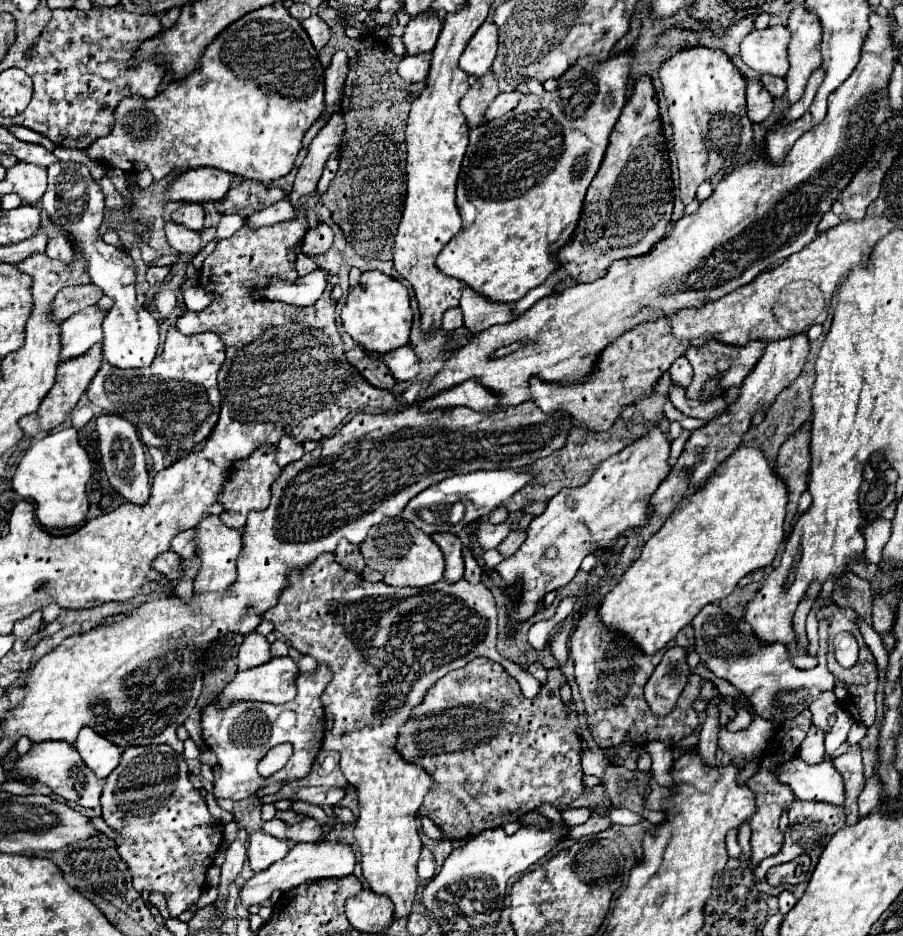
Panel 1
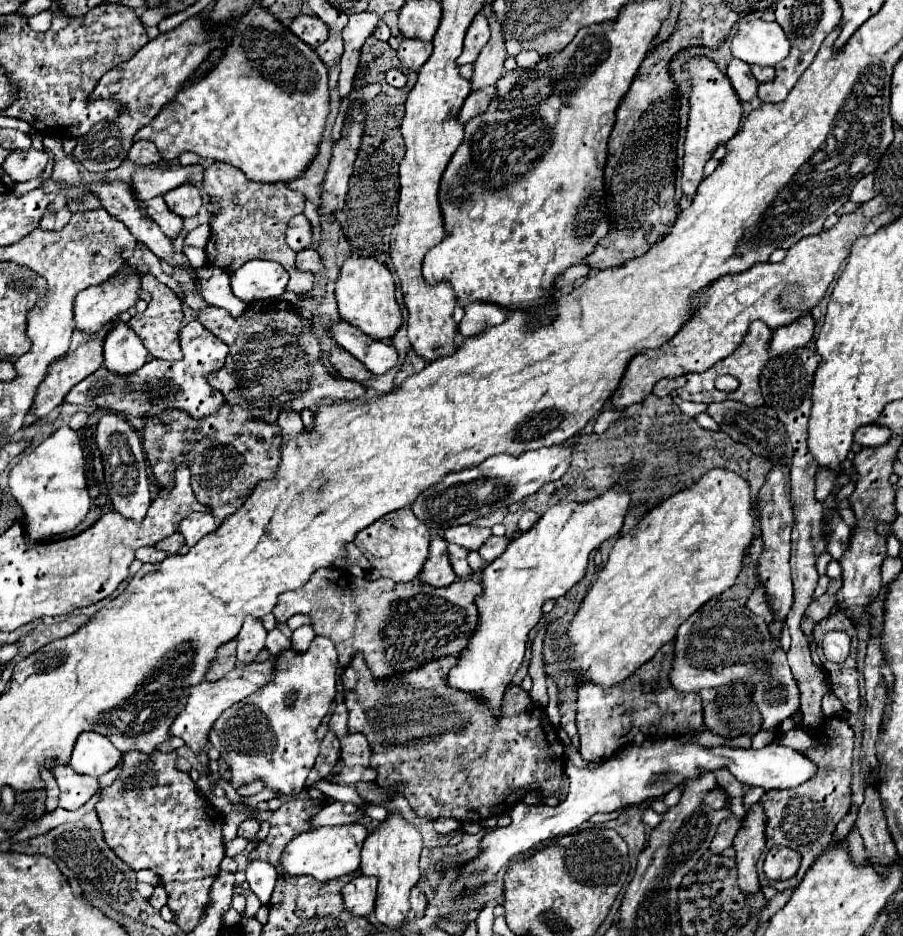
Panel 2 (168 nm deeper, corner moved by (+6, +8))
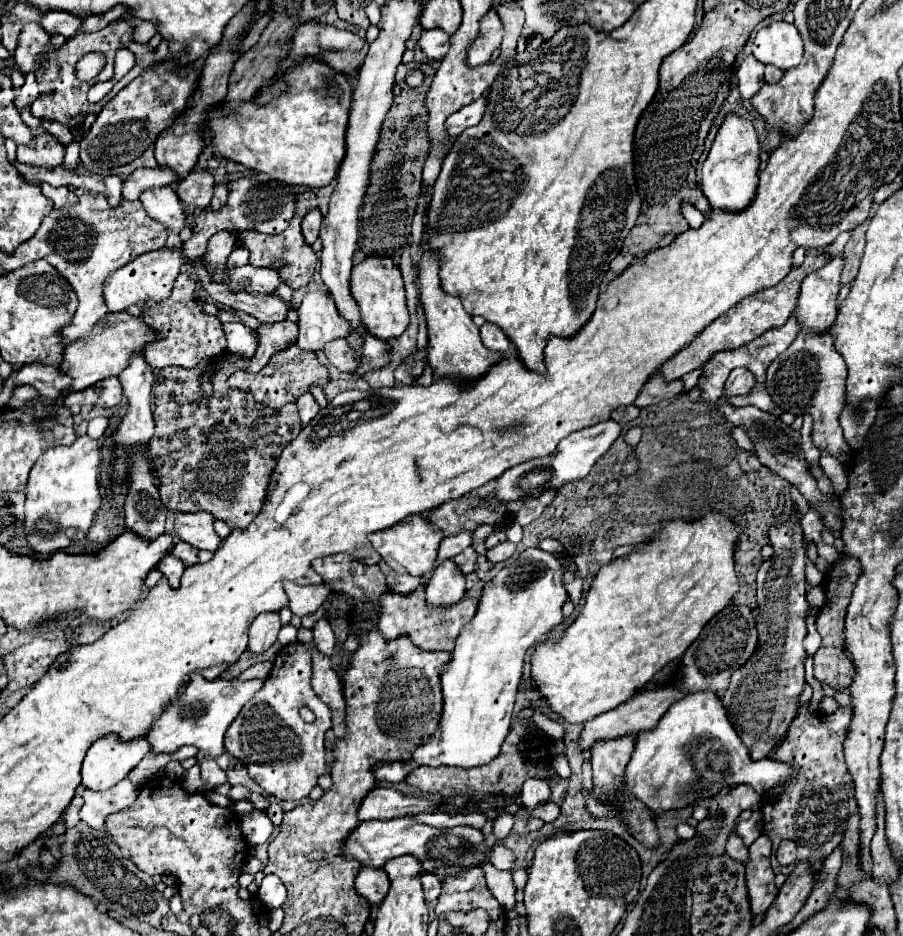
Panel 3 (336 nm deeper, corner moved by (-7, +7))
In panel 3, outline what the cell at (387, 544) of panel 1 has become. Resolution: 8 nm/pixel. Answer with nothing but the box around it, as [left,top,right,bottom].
[370,515,444,577]

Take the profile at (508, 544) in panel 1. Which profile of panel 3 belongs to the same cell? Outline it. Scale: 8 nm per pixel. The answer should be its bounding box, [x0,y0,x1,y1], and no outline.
[486,541,516,563]

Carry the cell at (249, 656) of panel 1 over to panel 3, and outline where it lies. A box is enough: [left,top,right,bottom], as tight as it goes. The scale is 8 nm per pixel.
[248,613,280,653]

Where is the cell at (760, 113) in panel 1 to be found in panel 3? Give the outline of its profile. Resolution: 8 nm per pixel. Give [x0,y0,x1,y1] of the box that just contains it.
[736,55,764,99]

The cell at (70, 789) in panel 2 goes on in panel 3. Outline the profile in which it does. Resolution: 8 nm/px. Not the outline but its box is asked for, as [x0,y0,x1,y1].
[78,779,138,831]

